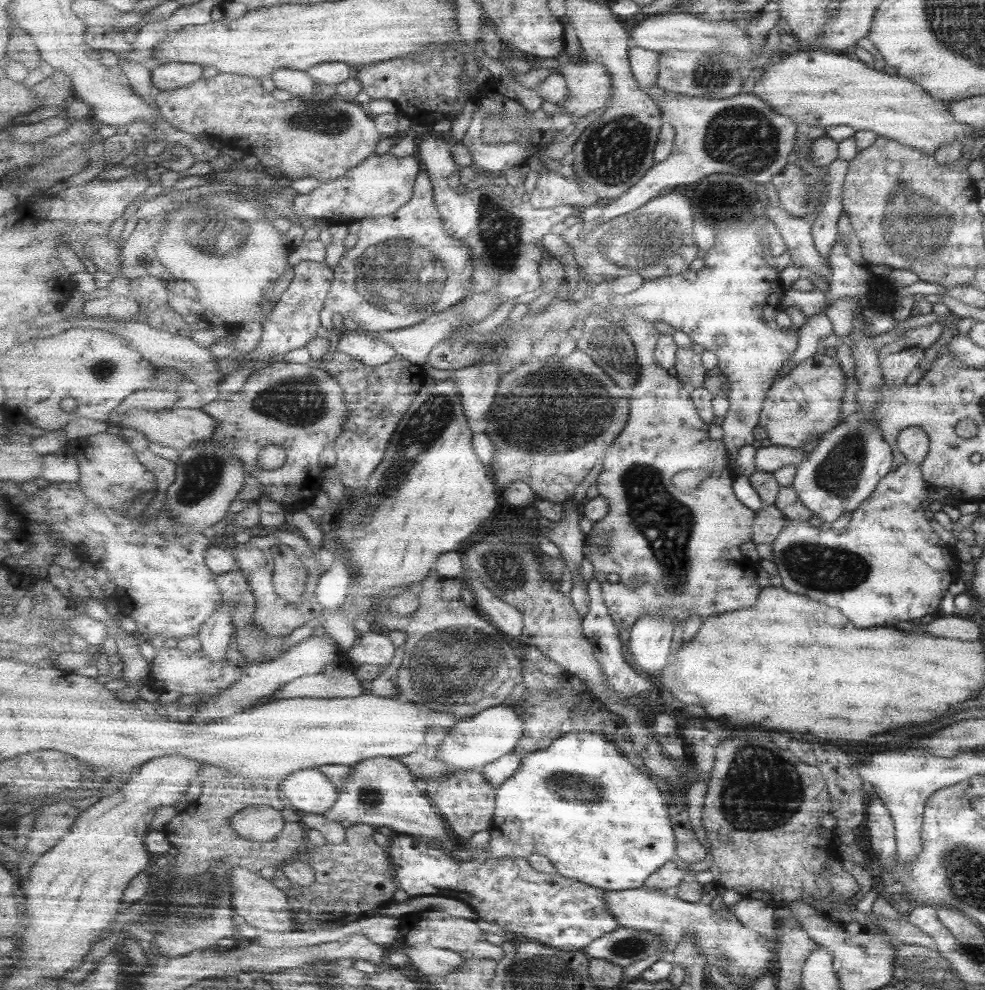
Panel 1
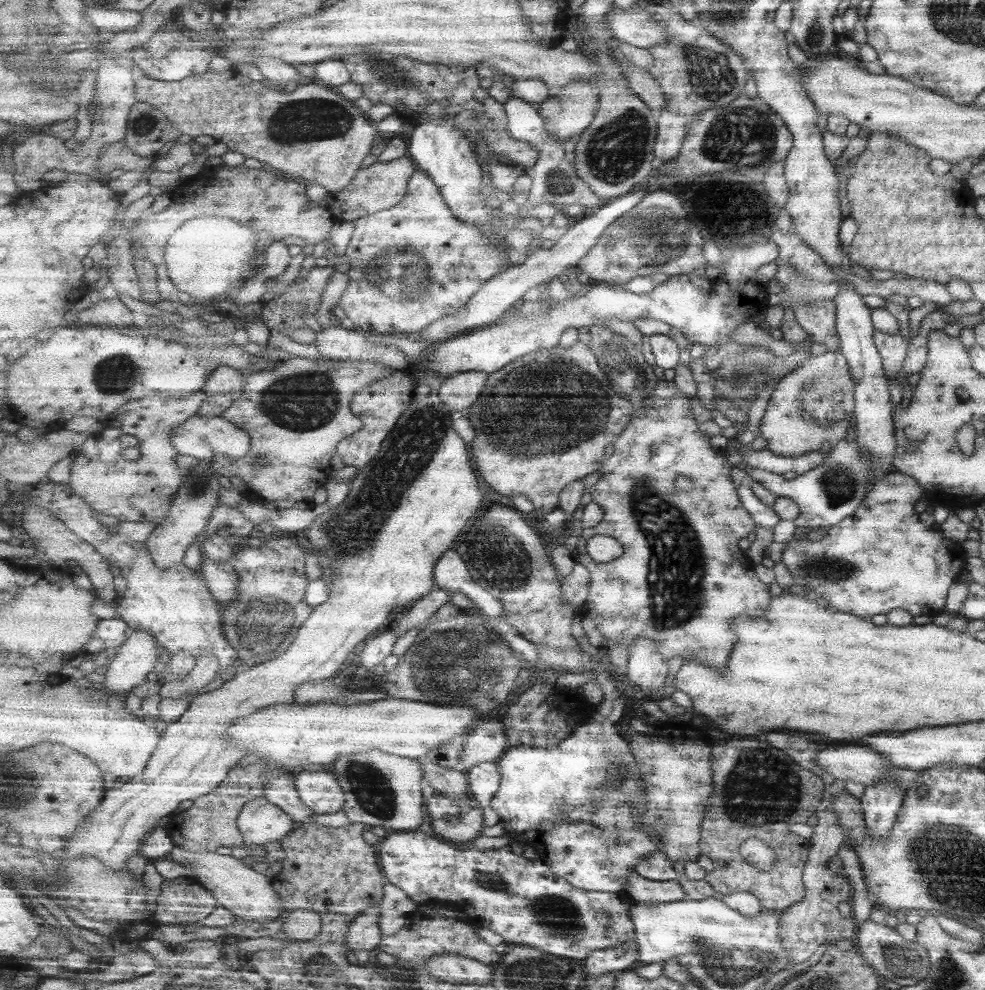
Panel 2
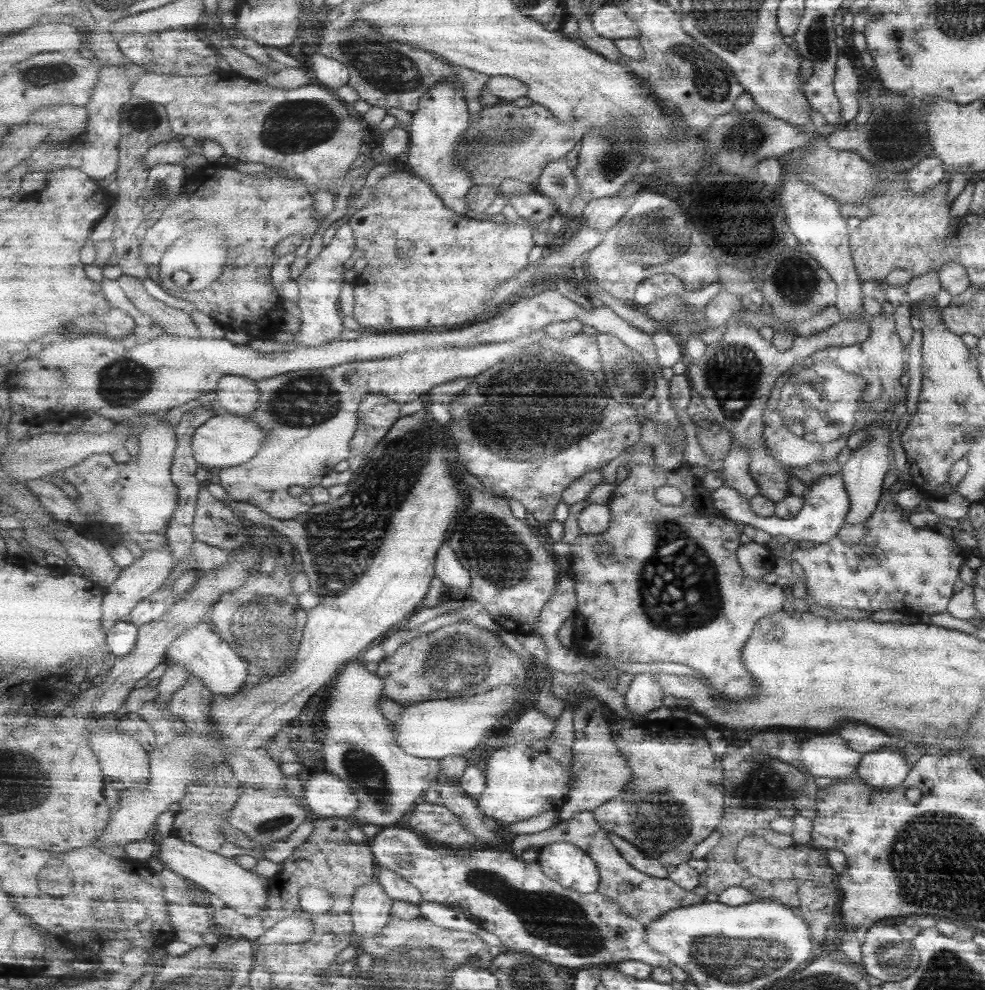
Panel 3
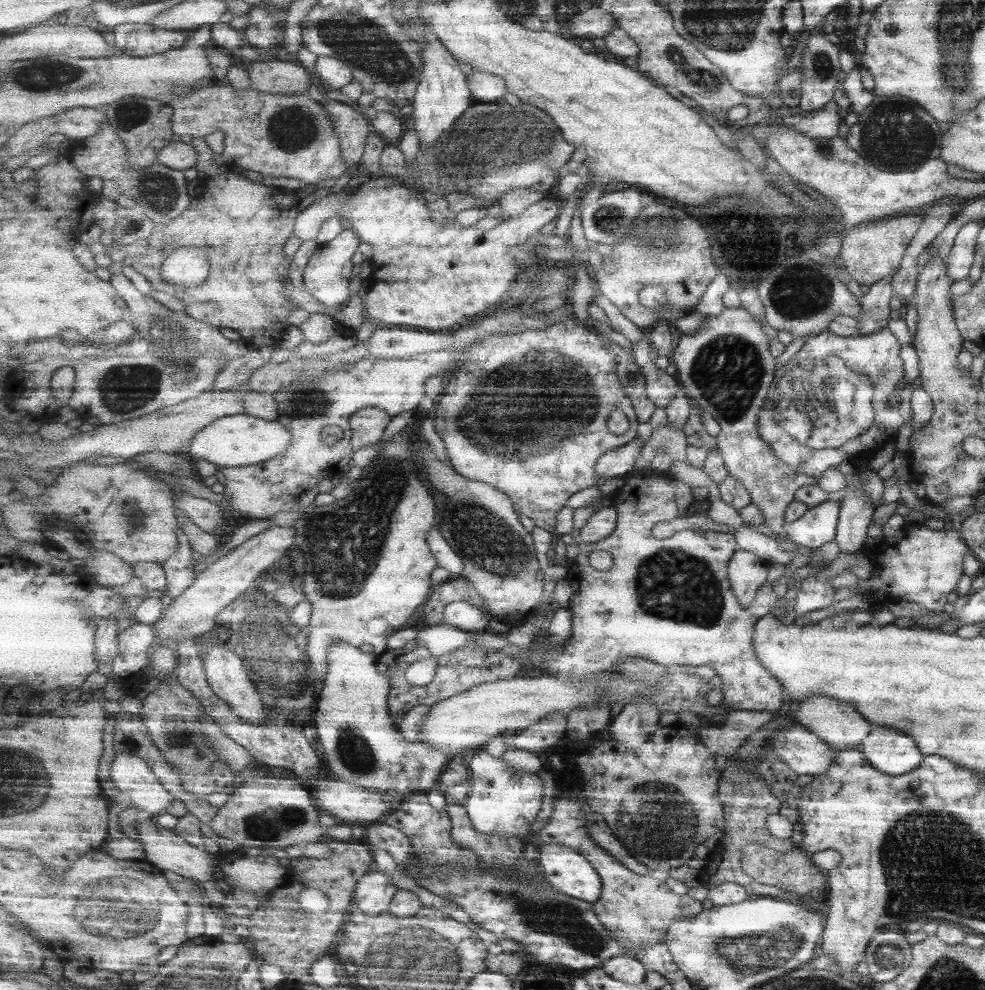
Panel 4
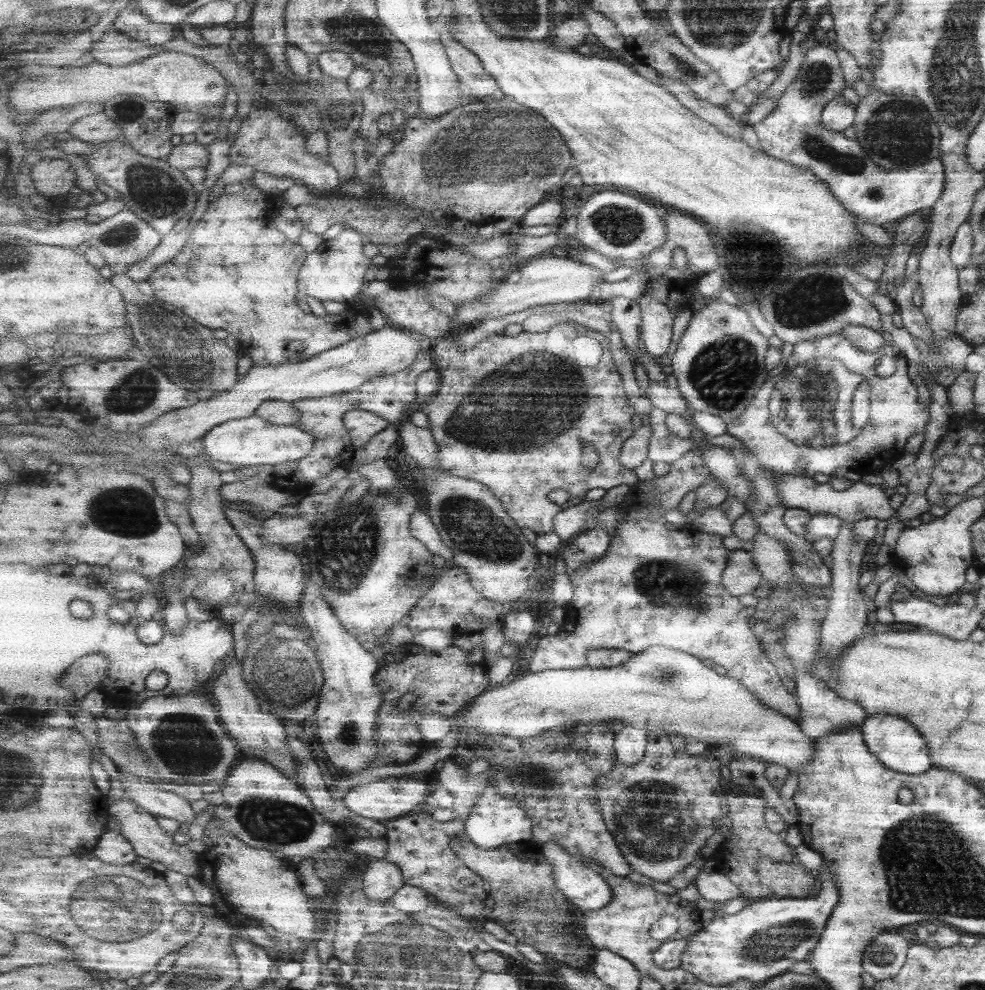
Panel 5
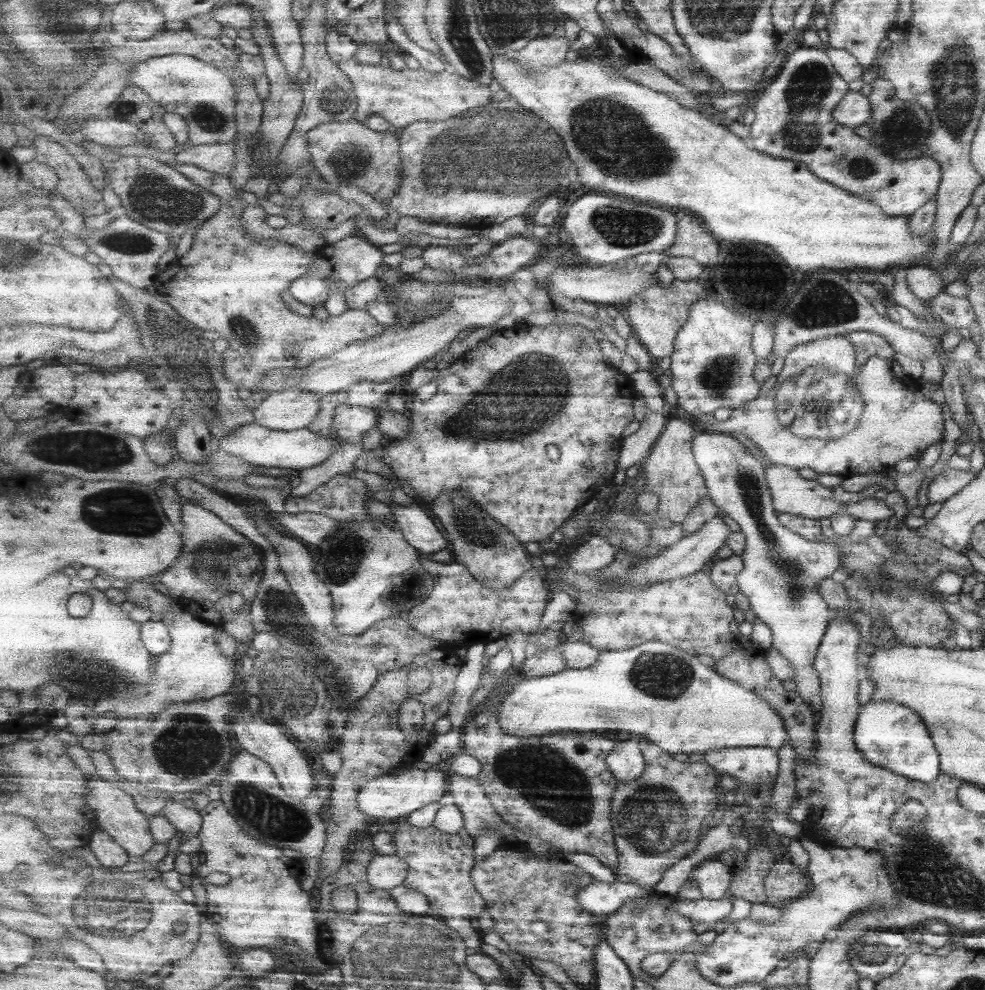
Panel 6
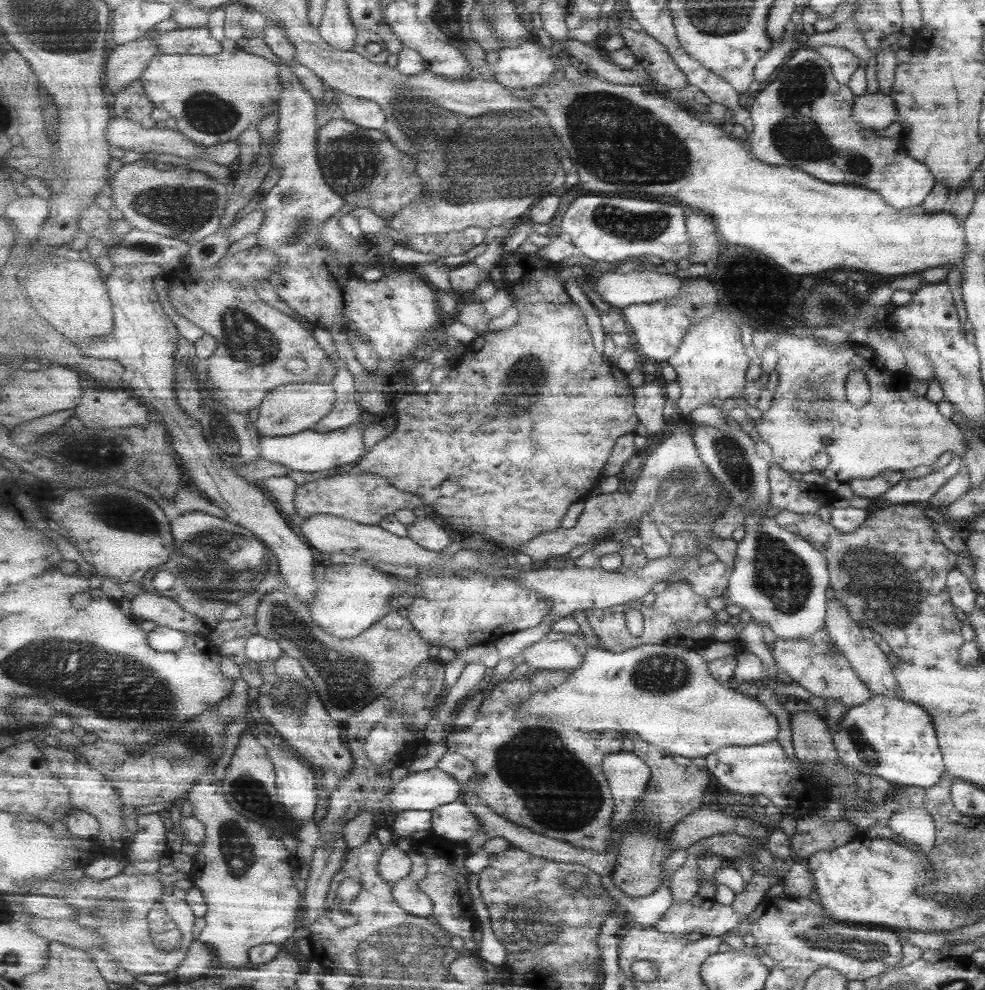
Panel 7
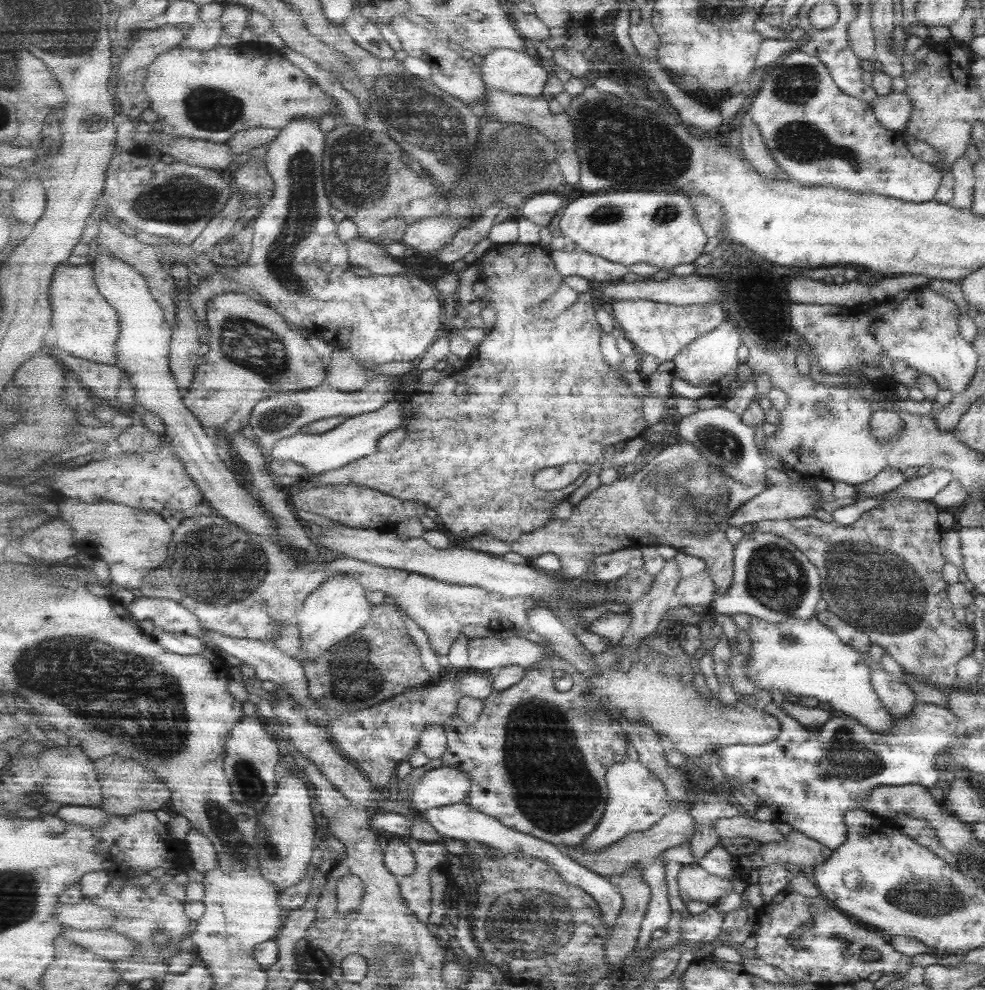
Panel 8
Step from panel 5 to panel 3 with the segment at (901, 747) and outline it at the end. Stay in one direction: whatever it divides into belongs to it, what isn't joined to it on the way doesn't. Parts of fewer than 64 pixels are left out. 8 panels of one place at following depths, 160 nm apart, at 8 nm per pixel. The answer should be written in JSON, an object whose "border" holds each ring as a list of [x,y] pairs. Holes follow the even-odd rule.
{"border":[[[883,747],[877,752],[864,754],[856,774],[869,786],[886,791],[898,787],[912,766],[900,752]]]}

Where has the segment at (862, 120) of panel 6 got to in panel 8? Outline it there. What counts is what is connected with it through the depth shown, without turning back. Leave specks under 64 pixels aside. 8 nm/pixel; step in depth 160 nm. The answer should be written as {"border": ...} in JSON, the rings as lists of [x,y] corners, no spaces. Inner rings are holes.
{"border":[[[890,93],[870,103],[871,110],[879,119],[879,124],[892,131],[903,131],[910,120],[911,101],[905,94]]]}

